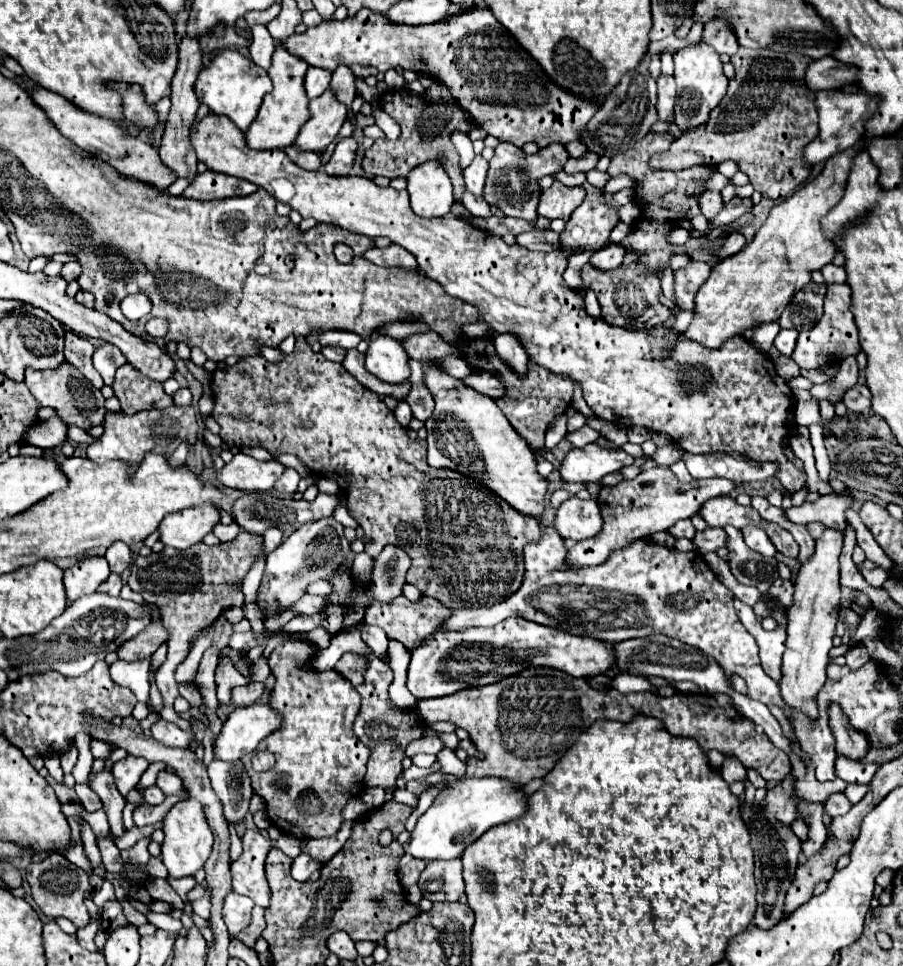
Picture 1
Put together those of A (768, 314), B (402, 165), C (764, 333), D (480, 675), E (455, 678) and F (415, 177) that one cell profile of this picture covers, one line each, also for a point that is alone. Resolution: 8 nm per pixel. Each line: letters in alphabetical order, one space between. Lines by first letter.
A
B
C
D E
F

